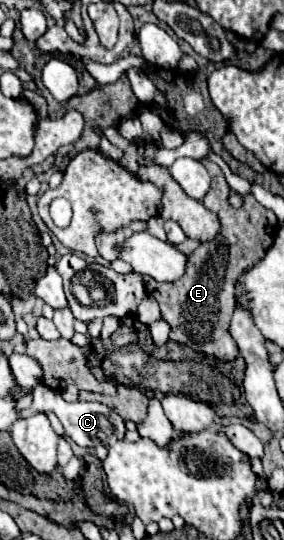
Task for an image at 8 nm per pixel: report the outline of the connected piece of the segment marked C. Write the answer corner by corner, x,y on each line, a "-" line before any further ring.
45,384
33,388
33,404
27,410
23,410
21,416
31,416
37,412
53,412
61,420
67,436
71,436
79,446
85,448
93,448
99,442
103,446
111,446
115,440
123,440
127,432
125,420
119,414
115,414
109,406
99,402
65,402
57,390
51,390

